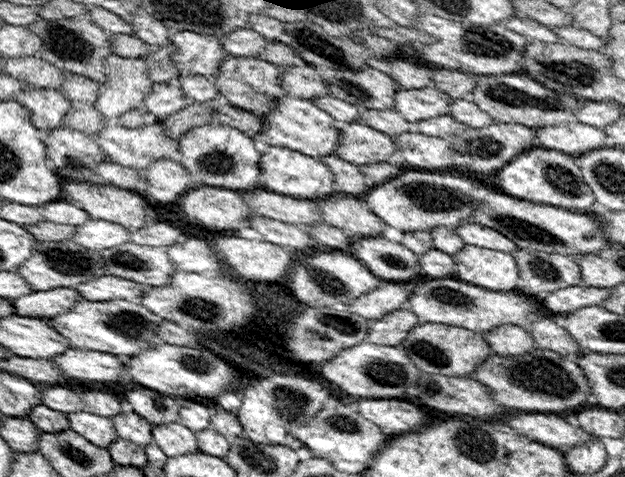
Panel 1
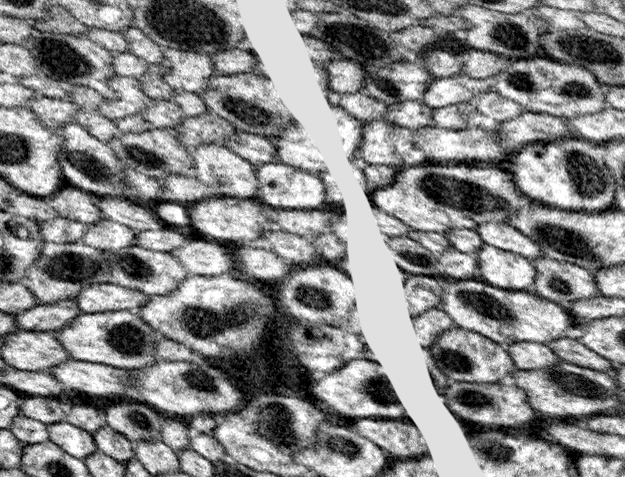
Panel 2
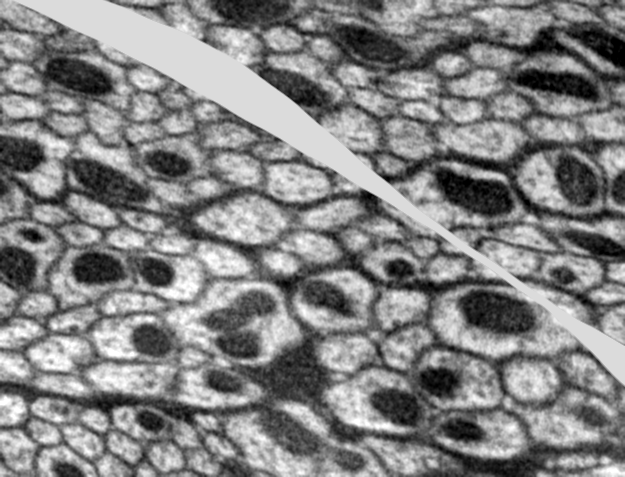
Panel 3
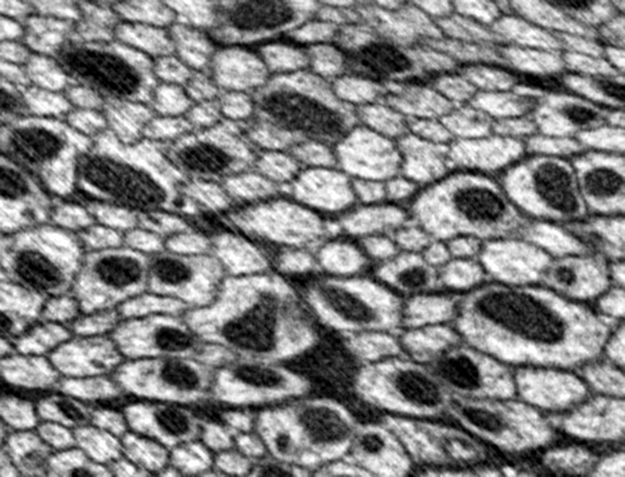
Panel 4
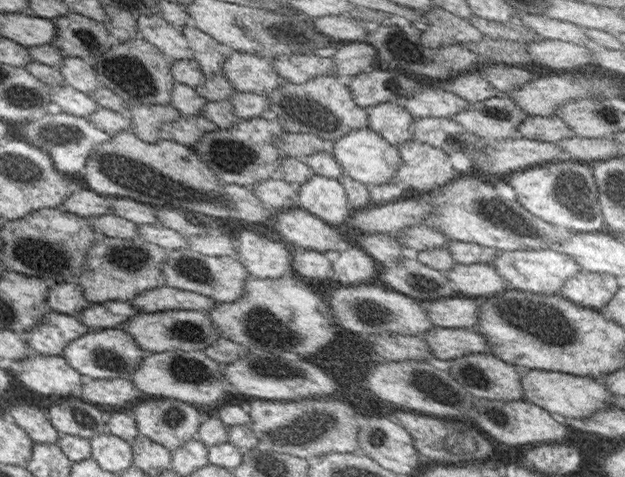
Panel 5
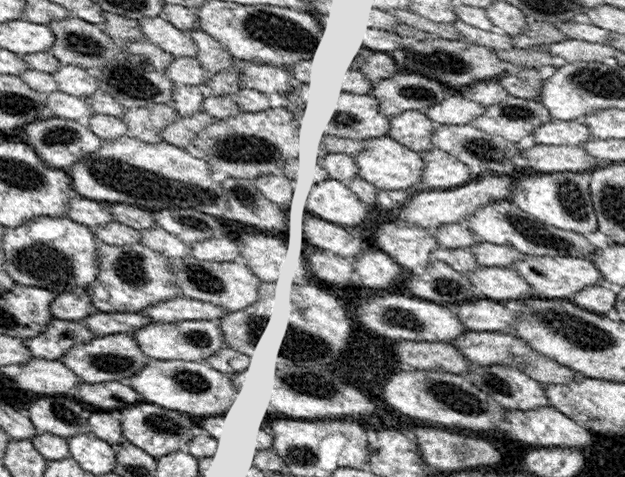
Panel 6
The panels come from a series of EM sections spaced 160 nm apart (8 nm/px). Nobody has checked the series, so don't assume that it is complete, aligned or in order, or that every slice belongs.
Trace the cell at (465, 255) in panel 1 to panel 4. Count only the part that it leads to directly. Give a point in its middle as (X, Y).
(504, 261)

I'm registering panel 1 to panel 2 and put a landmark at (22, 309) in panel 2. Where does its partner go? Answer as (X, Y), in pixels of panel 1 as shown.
(38, 301)

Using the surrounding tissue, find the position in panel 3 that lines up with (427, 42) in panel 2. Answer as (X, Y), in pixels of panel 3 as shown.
(416, 42)

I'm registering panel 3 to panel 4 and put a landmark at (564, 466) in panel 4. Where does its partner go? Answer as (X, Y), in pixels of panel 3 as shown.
(560, 476)

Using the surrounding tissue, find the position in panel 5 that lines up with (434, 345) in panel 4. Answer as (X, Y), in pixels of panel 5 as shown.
(437, 343)

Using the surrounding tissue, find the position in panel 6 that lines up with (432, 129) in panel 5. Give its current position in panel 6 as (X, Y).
(440, 132)

